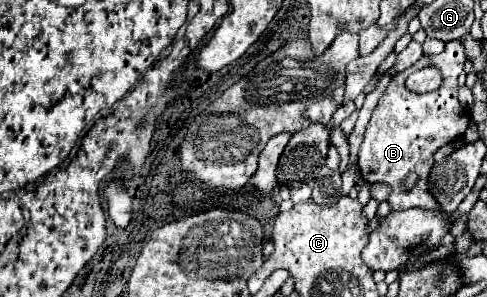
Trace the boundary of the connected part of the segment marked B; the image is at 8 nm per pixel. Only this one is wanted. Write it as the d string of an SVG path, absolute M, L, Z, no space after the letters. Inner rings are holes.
M449 41L445 45L445 51L439 55L423 55L415 65L411 65L409 69L391 77L391 83L387 85L385 93L381 95L381 99L367 123L365 137L363 137L363 143L359 149L359 171L367 183L391 185L393 193L387 197L391 211L403 211L403 209L411 209L411 207L443 211L441 205L437 203L437 199L429 193L429 185L425 185L425 179L429 179L435 151L441 149L443 145L453 143L455 139L463 137L463 133L471 121L469 113L457 101L457 77L463 71L465 59L467 57L465 57L465 49L463 49L461 41ZM431 65L443 73L443 85L431 93L409 91L405 87L407 77L413 71L431 67ZM411 171L419 173L421 179L413 191L405 193L405 191L401 191L401 179Z

